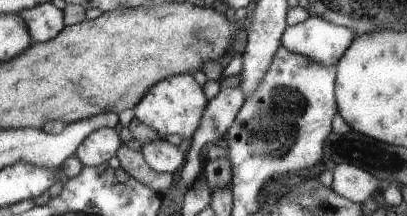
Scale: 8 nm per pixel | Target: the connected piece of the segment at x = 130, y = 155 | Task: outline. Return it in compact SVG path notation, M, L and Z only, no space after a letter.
M121 146L121 154L117 154L120 166L124 170L129 170L129 174L133 174L133 178L141 178L141 182L145 182L146 186L157 186L157 190L161 193L171 186L175 176L173 174L161 174L155 172L147 162L141 151L131 149L128 146Z

